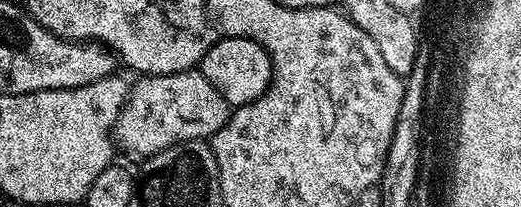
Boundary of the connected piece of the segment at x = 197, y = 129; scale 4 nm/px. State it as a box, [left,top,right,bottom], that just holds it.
[114,68,229,159]

